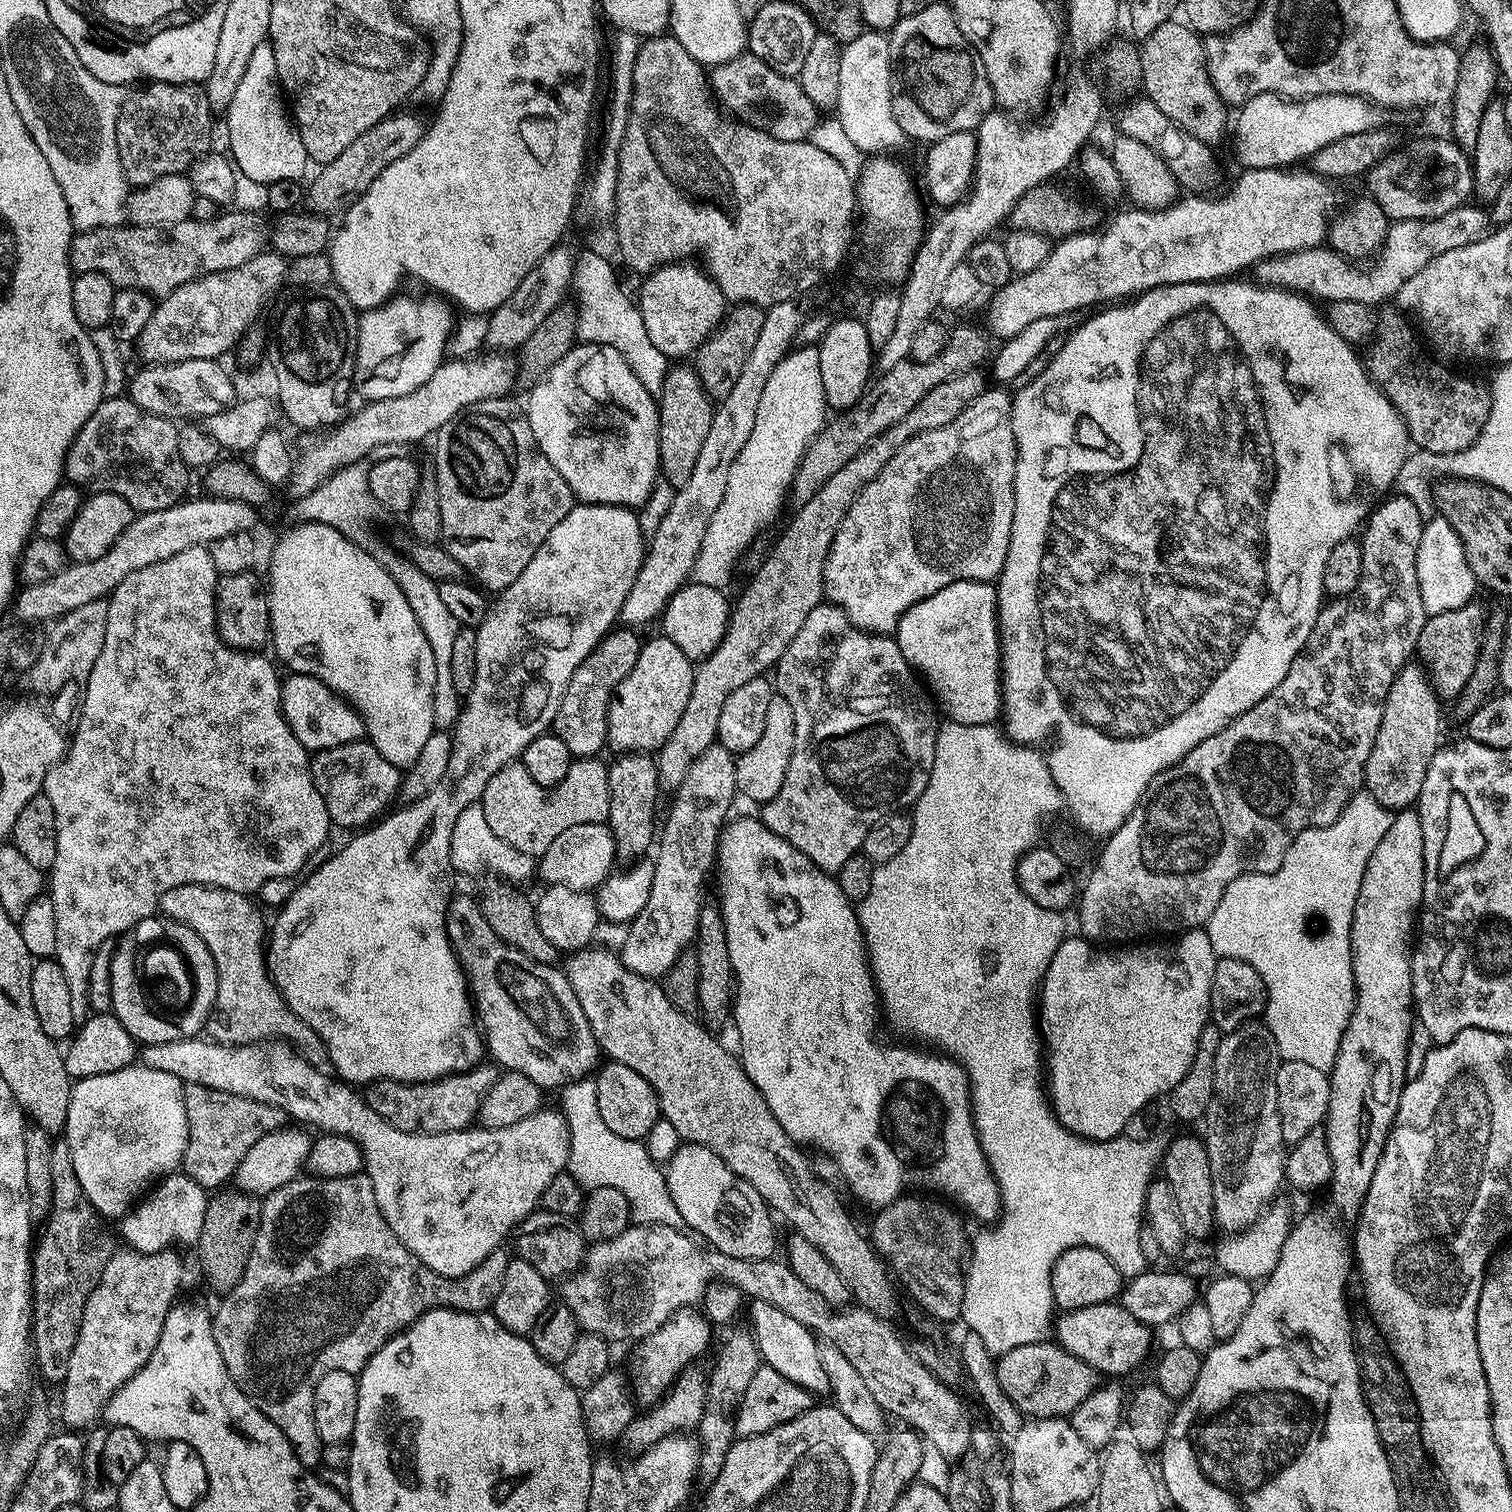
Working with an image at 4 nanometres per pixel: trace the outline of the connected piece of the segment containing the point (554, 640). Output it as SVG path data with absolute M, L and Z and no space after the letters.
M577 503L546 534L546 542L538 546L534 558L526 562L526 570L510 582L489 603L488 613L475 629L476 634L476 669L474 670L474 686L466 693L460 716L456 719L451 729L452 753L450 762L446 765L446 774L438 781L438 786L430 790L422 798L405 803L404 808L397 812L389 811L383 818L377 819L371 826L357 831L356 836L349 844L345 843L322 866L311 869L303 877L304 881L288 896L288 901L280 908L276 921L271 921L270 931L266 936L266 967L269 976L276 983L276 988L282 994L282 998L288 1004L288 1008L294 1014L298 1014L318 1034L318 1038L326 1046L329 1065L334 1069L339 1079L352 1086L367 1086L375 1080L397 1080L403 1084L421 1084L431 1080L441 1080L443 1076L453 1076L459 1072L468 1072L485 1059L486 1049L482 1039L482 1033L474 1019L474 1004L470 999L468 981L464 978L464 969L460 966L460 959L456 957L456 951L452 943L448 941L448 935L444 929L444 919L448 902L454 889L446 877L440 876L440 872L453 871L451 862L451 832L458 822L460 809L477 803L483 797L486 786L502 766L519 761L524 755L524 748L534 742L534 738L545 735L551 729L554 718L558 714L558 706L562 702L562 694L570 682L570 678L578 670L580 663L596 649L596 645L613 631L614 625L620 618L620 607L626 602L634 582L638 578L640 568L644 564L646 551L646 537L639 528L637 513L631 508L614 506L613 504L585 504Z

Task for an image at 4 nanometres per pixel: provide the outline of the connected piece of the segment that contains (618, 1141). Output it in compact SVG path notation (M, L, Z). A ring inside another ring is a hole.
M585 1078L575 1080L572 1084L564 1085L559 1093L559 1111L564 1113L568 1129L570 1130L570 1154L568 1155L567 1172L574 1177L578 1183L586 1190L593 1188L617 1188L626 1194L628 1205L632 1211L632 1220L638 1224L672 1224L674 1220L674 1209L668 1183L664 1177L665 1169L660 1168L652 1161L652 1156L643 1147L639 1140L630 1138L618 1138L614 1130L606 1127L606 1122L602 1122L602 1114L598 1114L598 1094L596 1093L595 1079Z

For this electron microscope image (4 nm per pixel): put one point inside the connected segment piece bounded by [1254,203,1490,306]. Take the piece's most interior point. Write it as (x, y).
(1323, 272)

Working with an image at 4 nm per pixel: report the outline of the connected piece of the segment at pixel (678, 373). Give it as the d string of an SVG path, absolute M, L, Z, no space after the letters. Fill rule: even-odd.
M672 366L666 374L666 382L658 398L658 407L660 409L660 476L674 489L681 488L686 486L686 481L694 471L694 462L698 462L698 454L702 451L702 442L706 442L706 434L710 434L714 400L703 388L695 367Z

